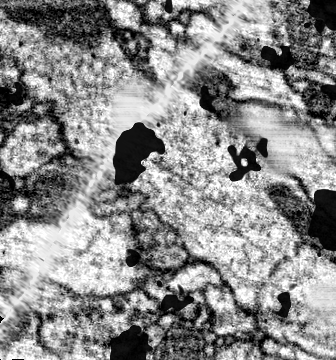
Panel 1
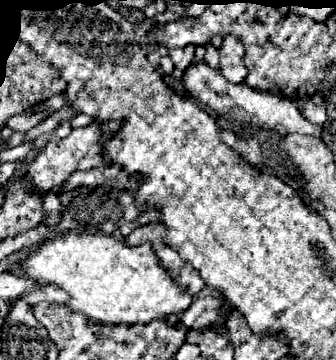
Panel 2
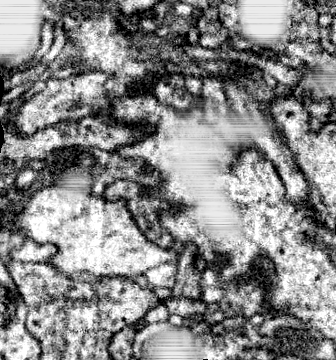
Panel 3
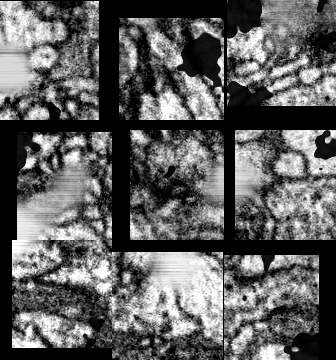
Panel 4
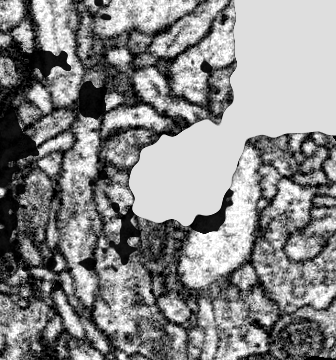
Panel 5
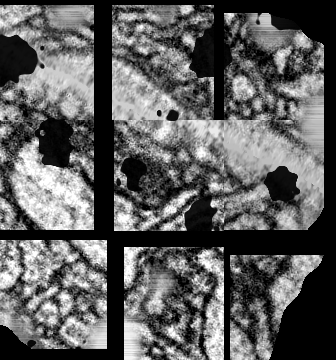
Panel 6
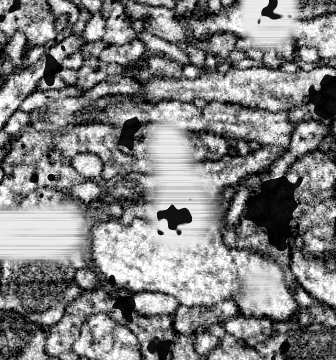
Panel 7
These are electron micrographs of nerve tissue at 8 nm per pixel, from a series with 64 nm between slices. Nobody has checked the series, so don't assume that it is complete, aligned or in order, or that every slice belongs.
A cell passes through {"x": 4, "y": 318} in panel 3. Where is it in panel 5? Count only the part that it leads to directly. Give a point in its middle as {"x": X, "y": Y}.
{"x": 303, "y": 339}

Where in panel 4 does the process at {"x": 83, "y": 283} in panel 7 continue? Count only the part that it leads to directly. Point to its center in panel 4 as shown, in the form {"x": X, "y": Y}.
{"x": 291, "y": 165}

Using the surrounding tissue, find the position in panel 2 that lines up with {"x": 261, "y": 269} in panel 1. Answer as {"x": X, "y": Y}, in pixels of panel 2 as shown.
{"x": 278, "y": 303}

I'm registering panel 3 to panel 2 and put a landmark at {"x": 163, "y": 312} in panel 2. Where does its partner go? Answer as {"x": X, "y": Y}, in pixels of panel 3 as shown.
{"x": 131, "y": 270}

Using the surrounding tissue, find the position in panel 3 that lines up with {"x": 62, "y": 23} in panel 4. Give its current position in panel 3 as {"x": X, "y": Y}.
{"x": 179, "y": 248}

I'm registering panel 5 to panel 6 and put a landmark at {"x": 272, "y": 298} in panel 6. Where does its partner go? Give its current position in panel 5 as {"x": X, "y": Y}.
{"x": 178, "y": 10}

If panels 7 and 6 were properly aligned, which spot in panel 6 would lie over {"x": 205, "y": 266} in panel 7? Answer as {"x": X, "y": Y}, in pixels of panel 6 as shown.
{"x": 137, "y": 262}

